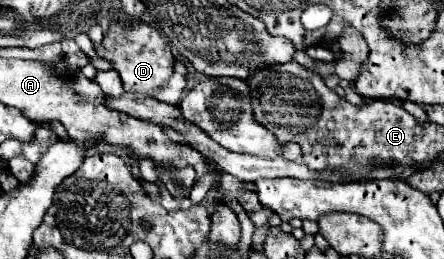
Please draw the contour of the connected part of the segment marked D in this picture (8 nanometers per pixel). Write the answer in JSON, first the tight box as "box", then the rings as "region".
{"box":[96,22,174,94],"region":[[[144,22],[134,26],[110,24],[96,54],[114,64],[114,70],[118,70],[124,82],[124,90],[130,92],[156,94],[158,90],[162,90],[162,84],[172,76],[174,70],[174,56],[170,52],[170,46],[166,44],[166,38],[154,26]]]}

